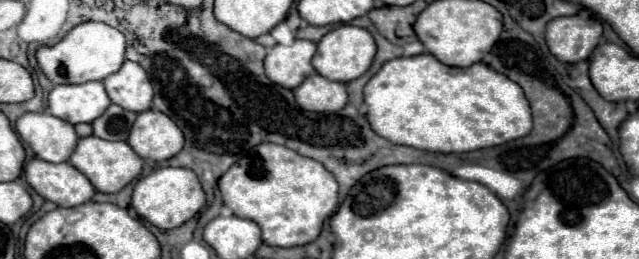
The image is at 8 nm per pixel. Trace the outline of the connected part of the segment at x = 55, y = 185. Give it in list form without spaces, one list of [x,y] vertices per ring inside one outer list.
[[[34,158],[26,166],[26,180],[44,200],[64,208],[86,204],[96,192],[90,180],[68,162],[52,164]]]

